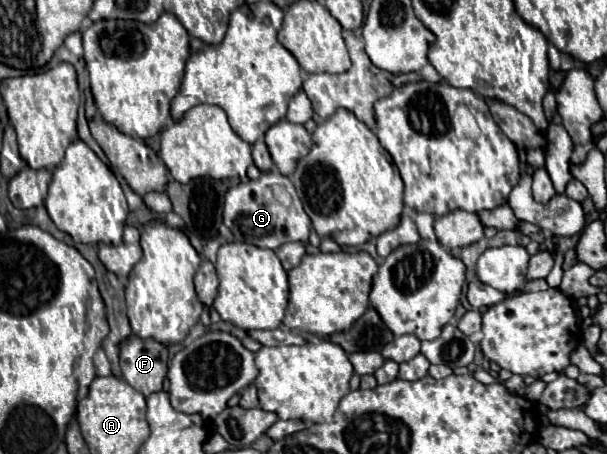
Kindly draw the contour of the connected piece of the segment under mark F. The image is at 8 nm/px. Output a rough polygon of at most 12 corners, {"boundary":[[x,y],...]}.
{"boundary":[[154,338],[122,342],[124,380],[148,394],[160,392],[168,350]]}

